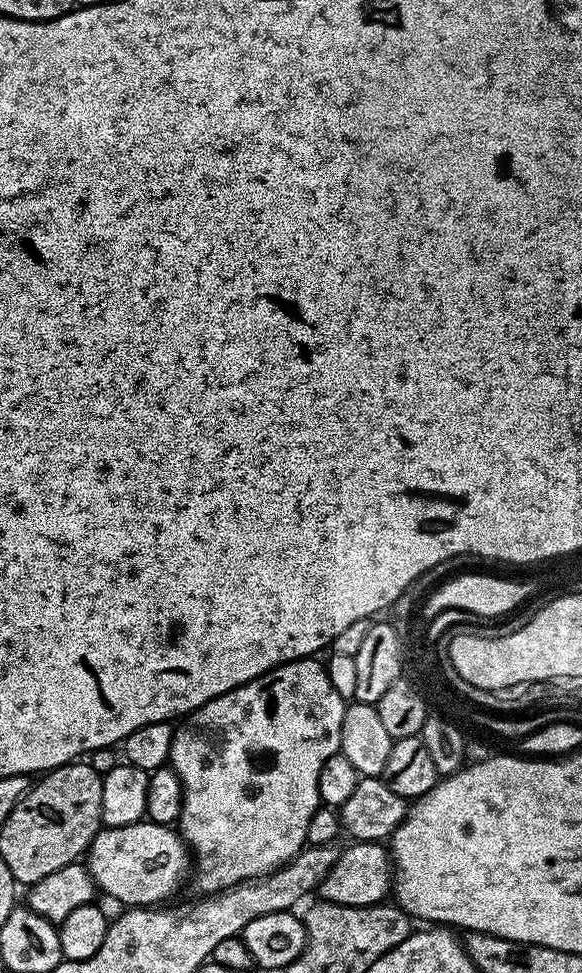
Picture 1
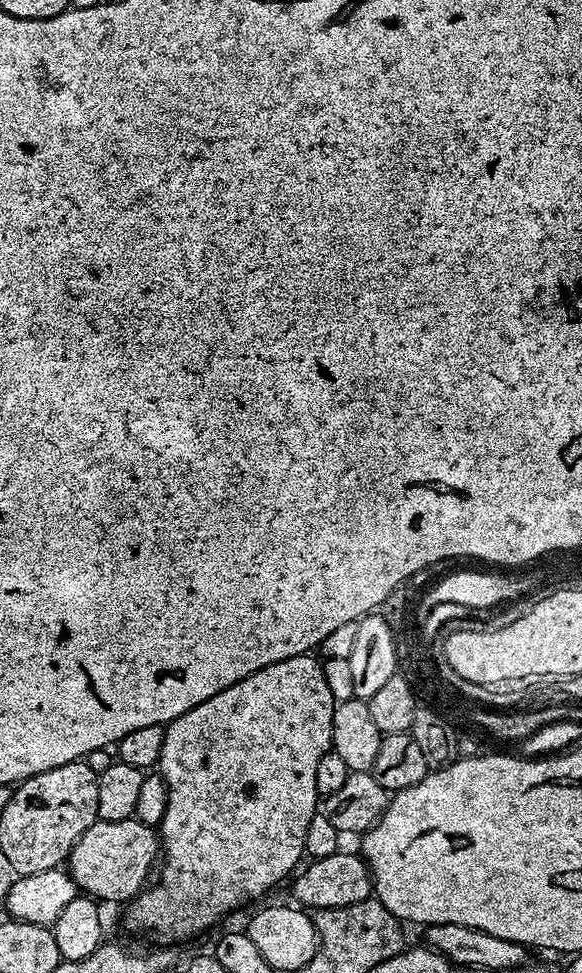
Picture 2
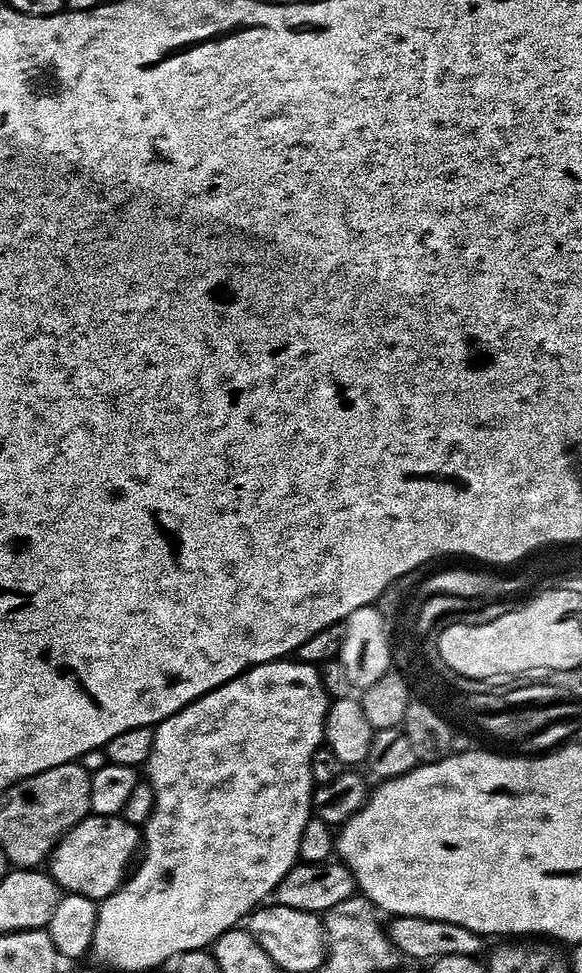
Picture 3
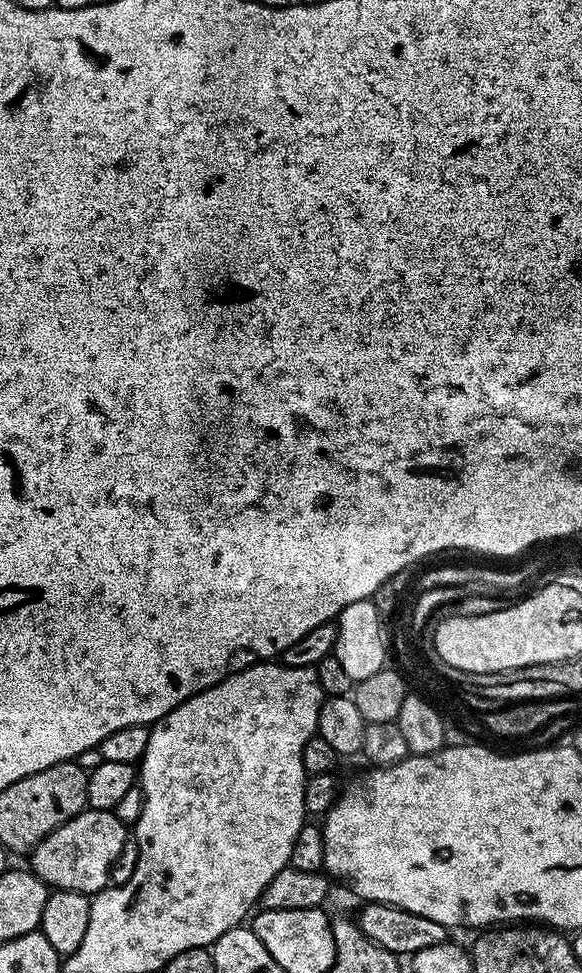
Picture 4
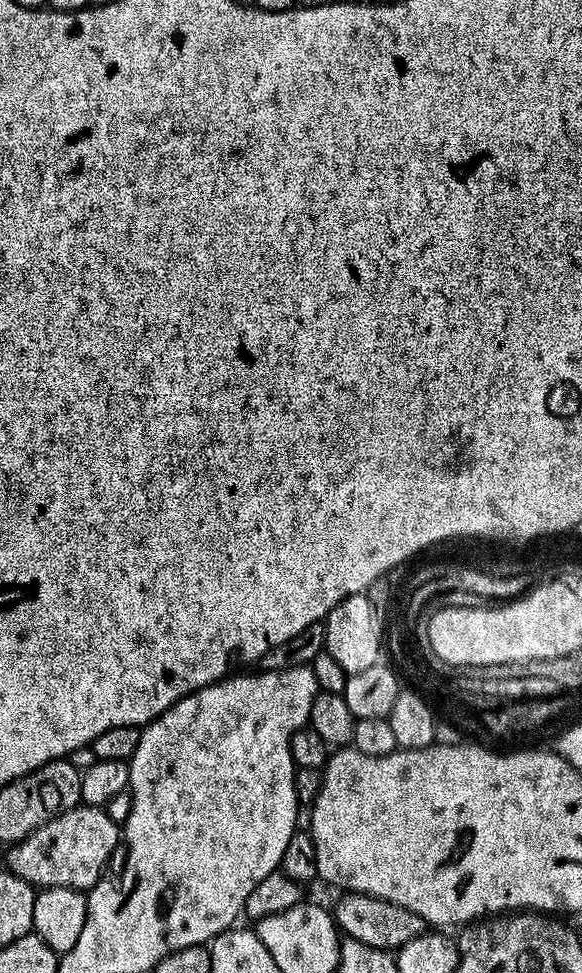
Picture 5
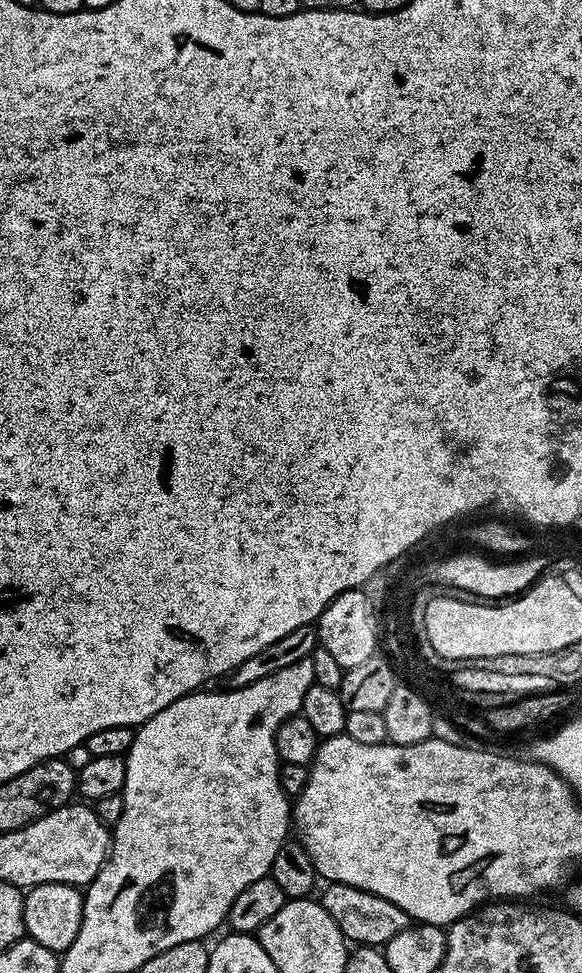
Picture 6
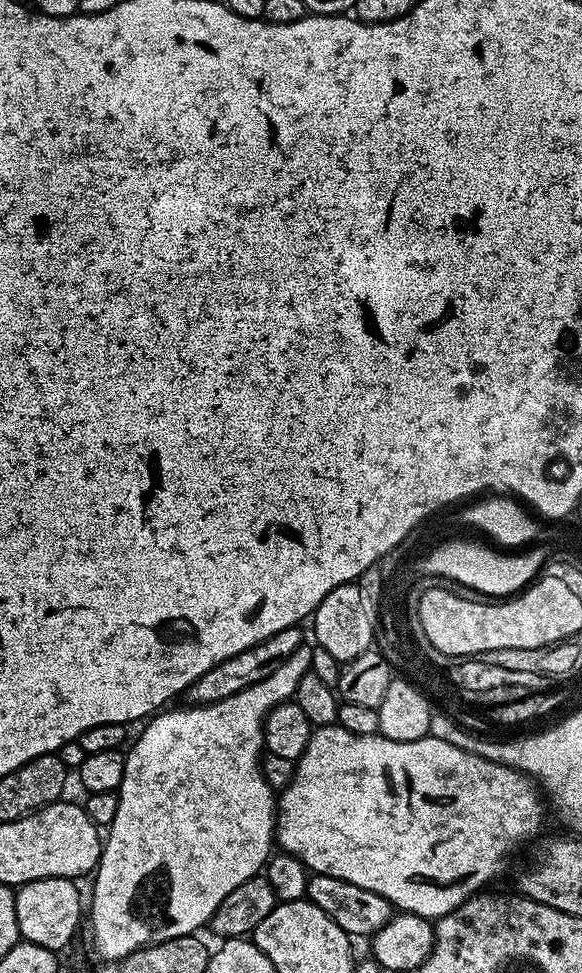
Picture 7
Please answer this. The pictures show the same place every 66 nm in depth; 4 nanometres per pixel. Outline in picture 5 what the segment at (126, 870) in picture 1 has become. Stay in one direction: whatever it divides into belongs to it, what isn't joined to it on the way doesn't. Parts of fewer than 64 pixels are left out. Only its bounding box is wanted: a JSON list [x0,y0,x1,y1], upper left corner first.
[7,806,121,890]

